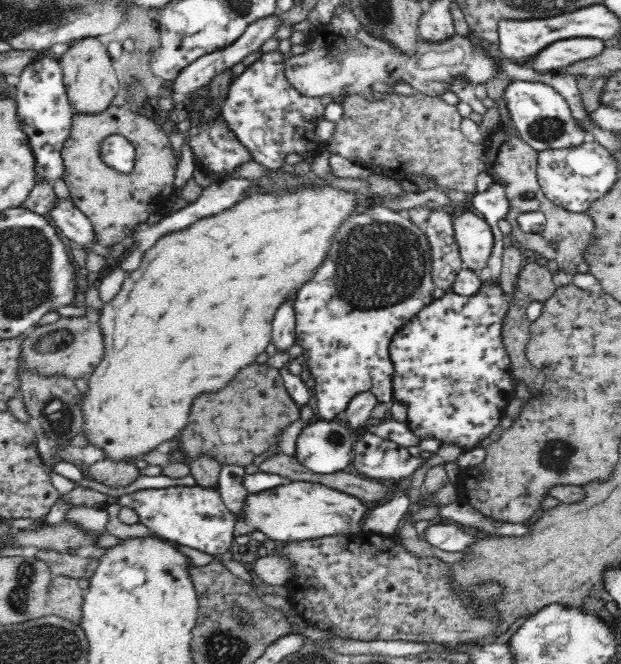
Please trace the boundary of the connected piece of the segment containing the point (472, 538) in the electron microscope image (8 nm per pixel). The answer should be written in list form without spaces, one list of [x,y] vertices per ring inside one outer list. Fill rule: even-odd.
[[[438,523],[426,528],[424,538],[426,542],[436,546],[436,548],[440,548],[440,550],[458,552],[464,551],[470,544],[478,542],[480,535],[458,524]]]

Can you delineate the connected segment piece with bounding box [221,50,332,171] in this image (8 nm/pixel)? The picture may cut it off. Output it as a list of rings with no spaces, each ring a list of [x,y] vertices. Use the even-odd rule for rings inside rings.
[[[279,51],[264,53],[231,82],[227,97],[224,100],[224,106],[221,109],[226,124],[230,127],[230,130],[234,131],[241,144],[250,152],[252,160],[274,171],[284,166],[286,154],[301,154],[305,158],[301,161],[309,162],[323,152],[324,142],[316,134],[316,126],[324,117],[324,108],[332,103],[332,95],[306,96],[292,87],[285,75],[283,60],[284,55]]]

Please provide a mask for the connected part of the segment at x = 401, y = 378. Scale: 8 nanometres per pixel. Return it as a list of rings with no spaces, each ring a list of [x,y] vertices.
[[[481,282],[480,290],[472,296],[455,297],[454,293],[447,291],[445,295],[438,299],[434,299],[428,306],[425,306],[410,318],[408,324],[404,324],[392,338],[392,343],[389,347],[389,354],[394,363],[394,375],[392,380],[392,394],[393,400],[403,402],[408,406],[408,418],[406,424],[412,432],[418,436],[419,440],[426,437],[434,437],[443,443],[455,443],[460,446],[463,452],[472,450],[479,446],[480,440],[488,437],[490,432],[498,426],[500,420],[505,415],[506,409],[509,406],[510,400],[515,396],[515,384],[512,383],[511,378],[511,361],[501,335],[503,318],[506,316],[509,304],[511,303],[512,294],[505,294],[502,292],[500,284],[483,284]]]

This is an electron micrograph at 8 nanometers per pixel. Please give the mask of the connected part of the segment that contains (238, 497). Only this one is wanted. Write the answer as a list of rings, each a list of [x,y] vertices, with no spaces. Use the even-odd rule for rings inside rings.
[[[221,465],[218,492],[226,503],[226,507],[236,517],[244,516],[244,508],[246,508],[246,500],[249,494],[242,484],[244,476],[246,476],[244,467],[240,467],[240,465]]]

